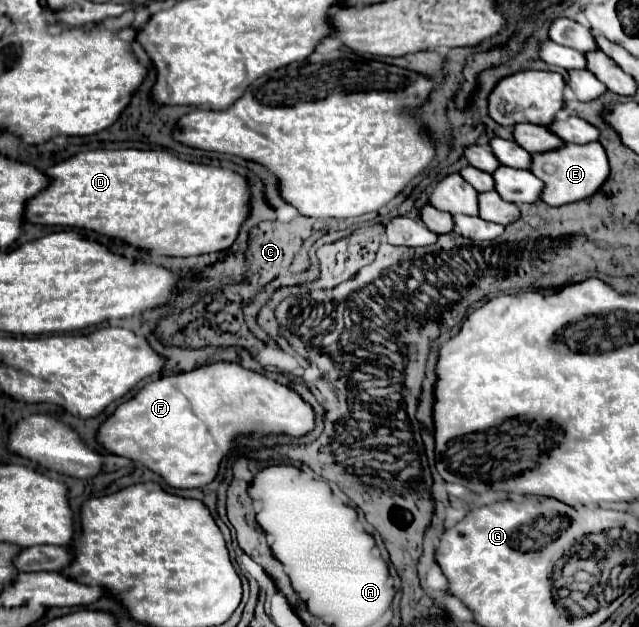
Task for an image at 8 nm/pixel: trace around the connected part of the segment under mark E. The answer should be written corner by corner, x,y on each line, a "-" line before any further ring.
598,141
586,143
586,145
568,145
566,143
562,149
534,155
530,169
534,171
534,175
538,179
542,179
546,183
544,195
540,199
552,207
560,207
566,203
576,203
576,201
592,197
594,193
600,191
600,187
608,181
608,175
610,175
608,155

